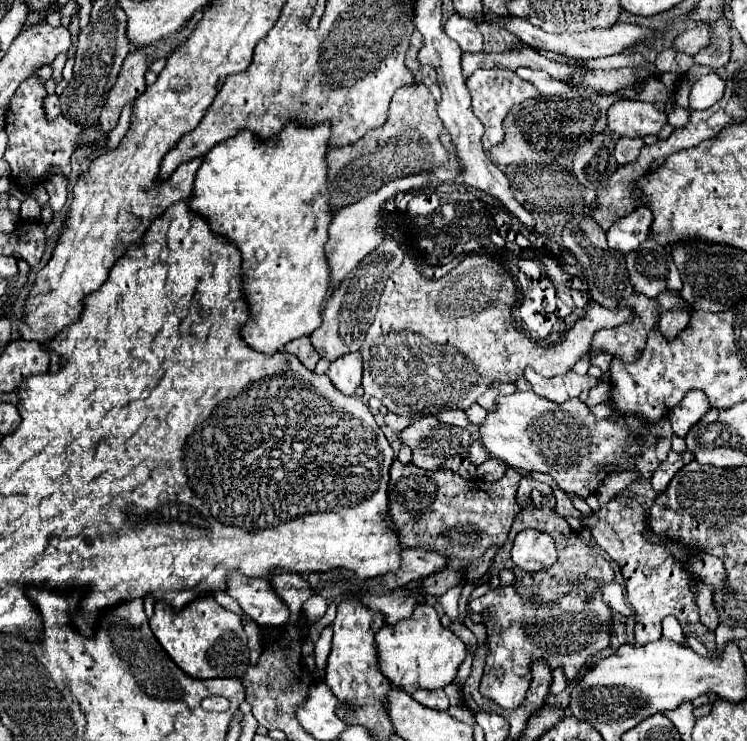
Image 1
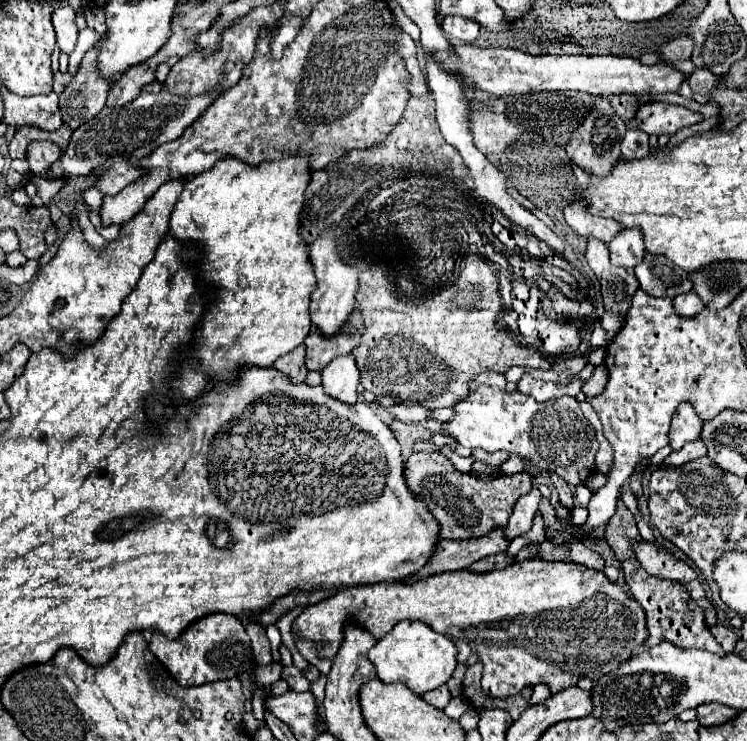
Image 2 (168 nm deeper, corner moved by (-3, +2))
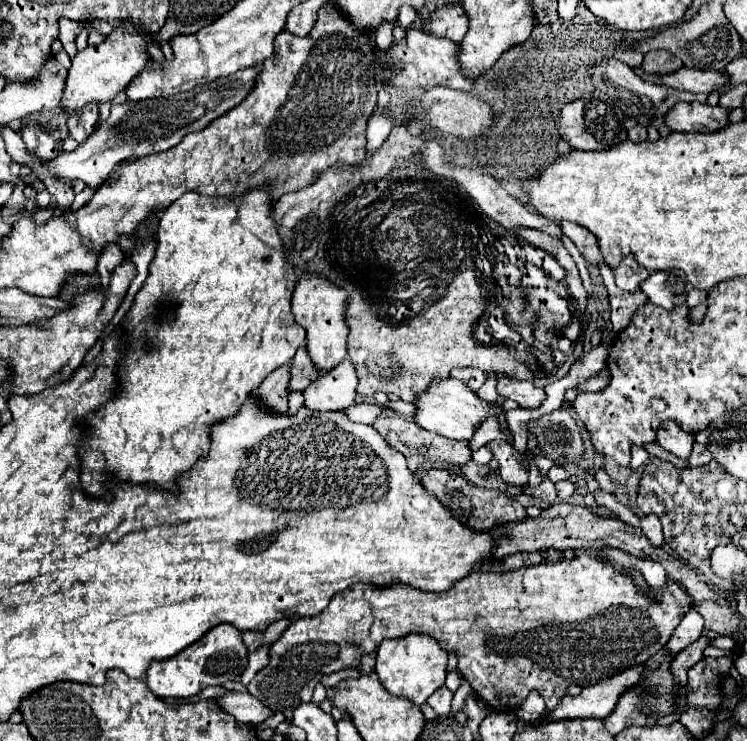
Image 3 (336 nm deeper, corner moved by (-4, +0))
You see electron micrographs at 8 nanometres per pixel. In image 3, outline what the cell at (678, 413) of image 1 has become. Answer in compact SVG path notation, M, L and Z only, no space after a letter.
M665 421L659 431L657 431L657 439L655 443L659 443L665 451L673 453L675 457L679 459L687 459L689 453L691 453L691 447L693 447L693 441L695 437L685 433L677 423L673 421Z

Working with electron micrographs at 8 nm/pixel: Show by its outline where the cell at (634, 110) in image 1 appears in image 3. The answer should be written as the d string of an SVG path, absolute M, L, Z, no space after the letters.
M677 103L669 113L665 123L673 131L701 131L713 133L729 125L731 109L711 107L707 103Z

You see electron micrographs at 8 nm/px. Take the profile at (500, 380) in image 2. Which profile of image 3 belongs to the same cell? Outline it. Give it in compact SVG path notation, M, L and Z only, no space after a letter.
M461 367L461 369L453 369L449 373L449 377L463 381L471 391L477 391L485 383L485 373L481 369L469 369L469 367L465 369L465 367Z

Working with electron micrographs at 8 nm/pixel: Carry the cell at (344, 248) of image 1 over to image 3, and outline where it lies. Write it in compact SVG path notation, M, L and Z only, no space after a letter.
M303 273L297 289L293 293L293 315L295 323L299 323L305 331L305 349L309 353L309 359L313 367L317 367L319 373L327 373L337 363L345 361L347 357L347 325L345 325L345 307L347 307L347 291L339 289L327 279L321 279L319 275Z

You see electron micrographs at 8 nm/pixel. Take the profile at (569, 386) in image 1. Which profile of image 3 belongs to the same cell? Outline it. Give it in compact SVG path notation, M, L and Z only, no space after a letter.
M505 375L497 377L497 393L525 409L535 409L545 399L545 391L541 387L535 387L531 381L517 381L509 377L505 379Z

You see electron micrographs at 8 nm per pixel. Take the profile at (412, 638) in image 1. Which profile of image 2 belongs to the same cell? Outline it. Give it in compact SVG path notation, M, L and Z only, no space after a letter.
M400 621L392 627L390 633L386 633L368 653L368 659L374 663L378 679L384 683L404 683L410 691L416 695L422 695L426 691L432 691L440 685L444 685L458 661L456 661L458 649L452 639L436 633L432 627L424 625L422 621Z

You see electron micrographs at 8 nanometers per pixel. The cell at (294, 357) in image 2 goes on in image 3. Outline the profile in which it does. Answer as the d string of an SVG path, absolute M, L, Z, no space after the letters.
M279 367L269 373L265 381L253 391L255 399L261 399L269 413L285 415L287 413L287 383L289 383L289 367Z

